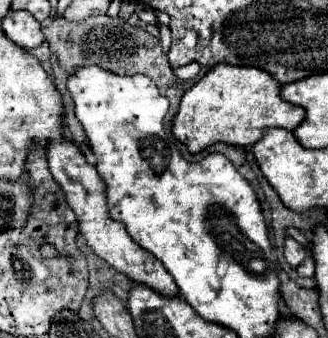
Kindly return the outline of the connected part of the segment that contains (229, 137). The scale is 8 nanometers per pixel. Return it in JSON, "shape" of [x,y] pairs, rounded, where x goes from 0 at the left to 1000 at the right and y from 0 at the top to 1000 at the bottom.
{"shape":[[[652,192],[585,263],[555,287],[549,322],[524,352],[524,399],[573,435],[585,459],[652,423],[689,423],[756,441],[817,376],[896,388],[927,352],[927,328],[854,287],[854,251],[811,210],[738,192]]]}

